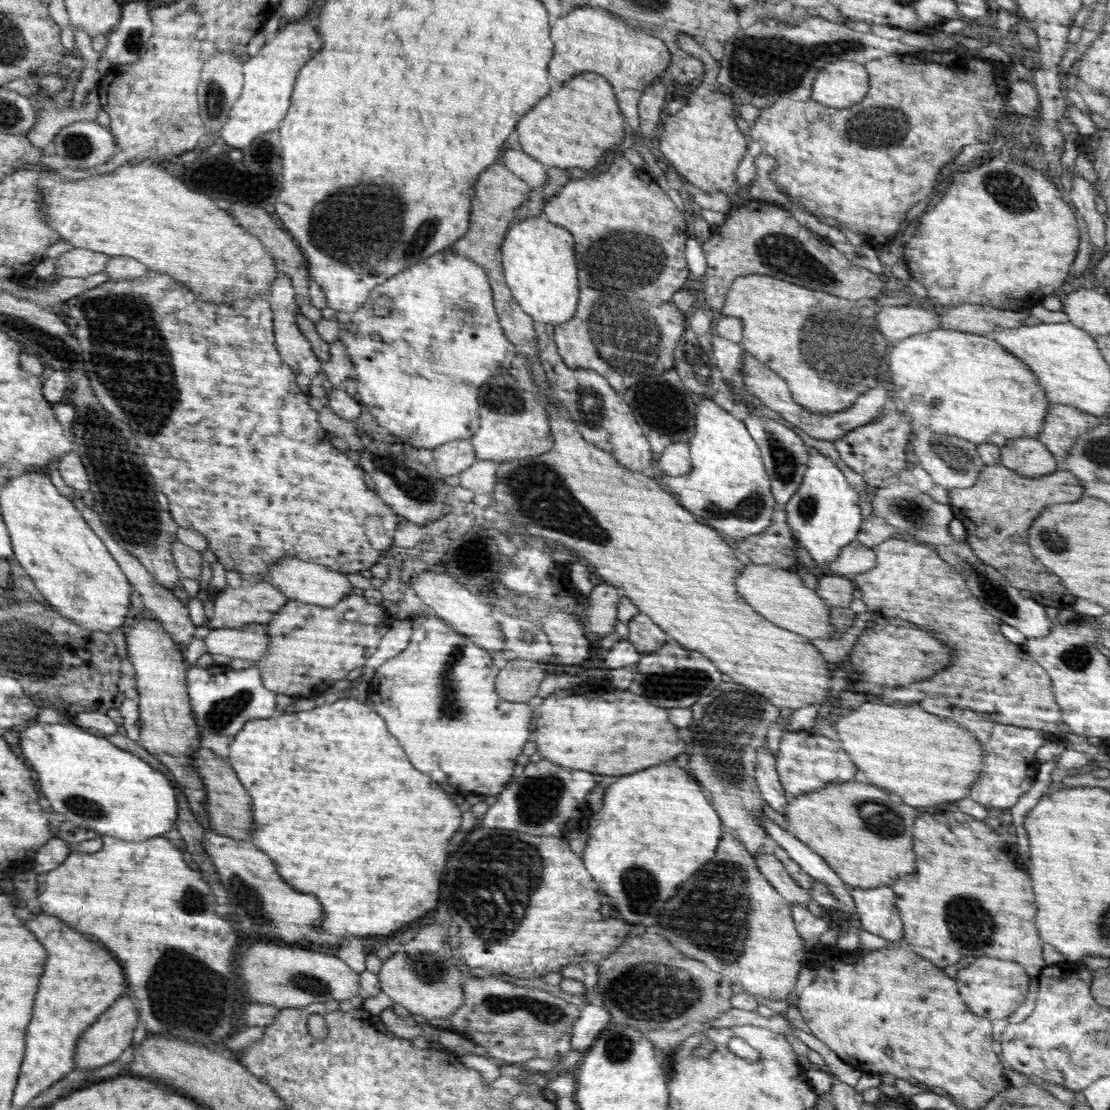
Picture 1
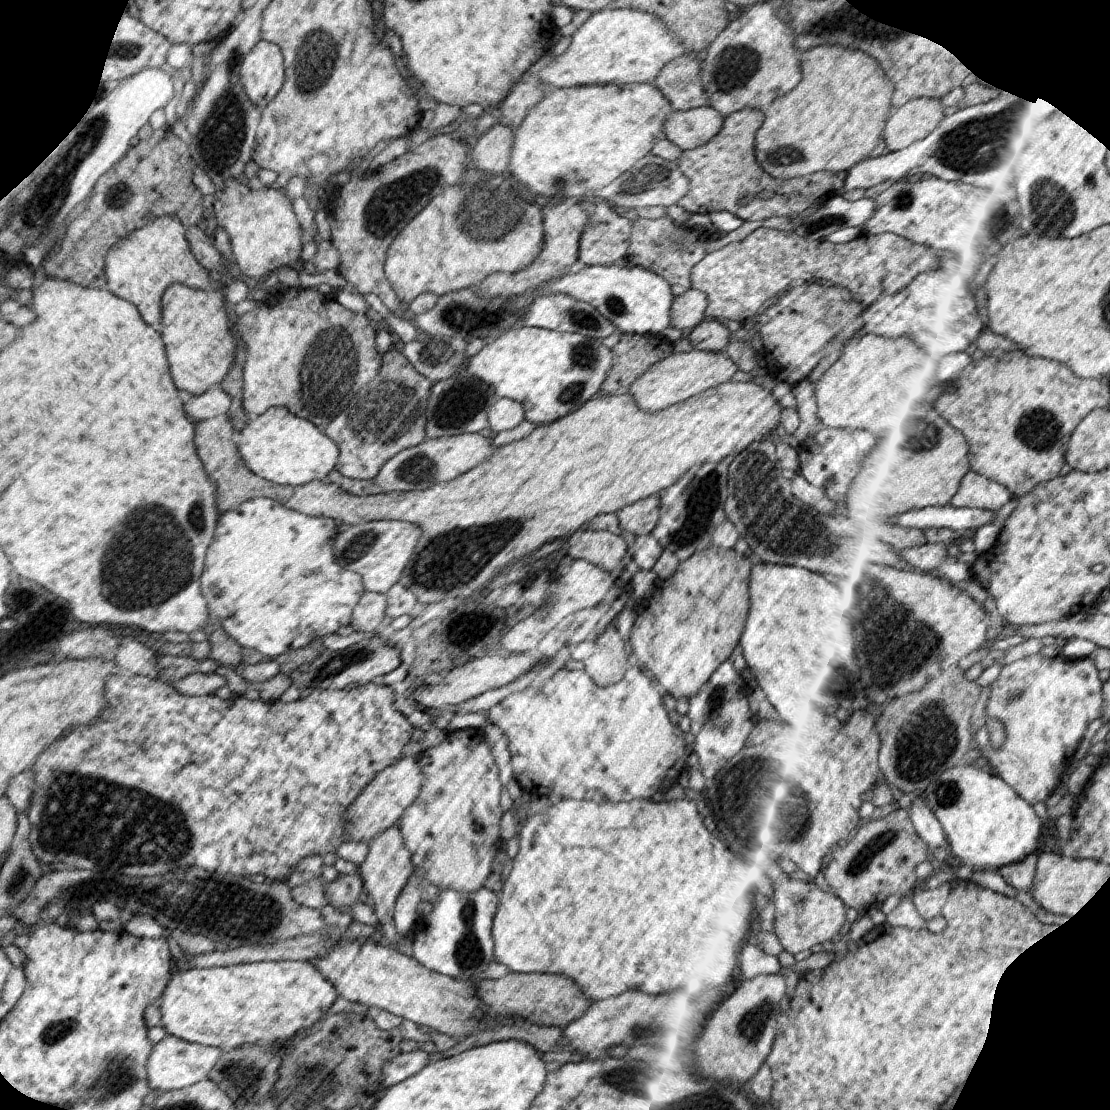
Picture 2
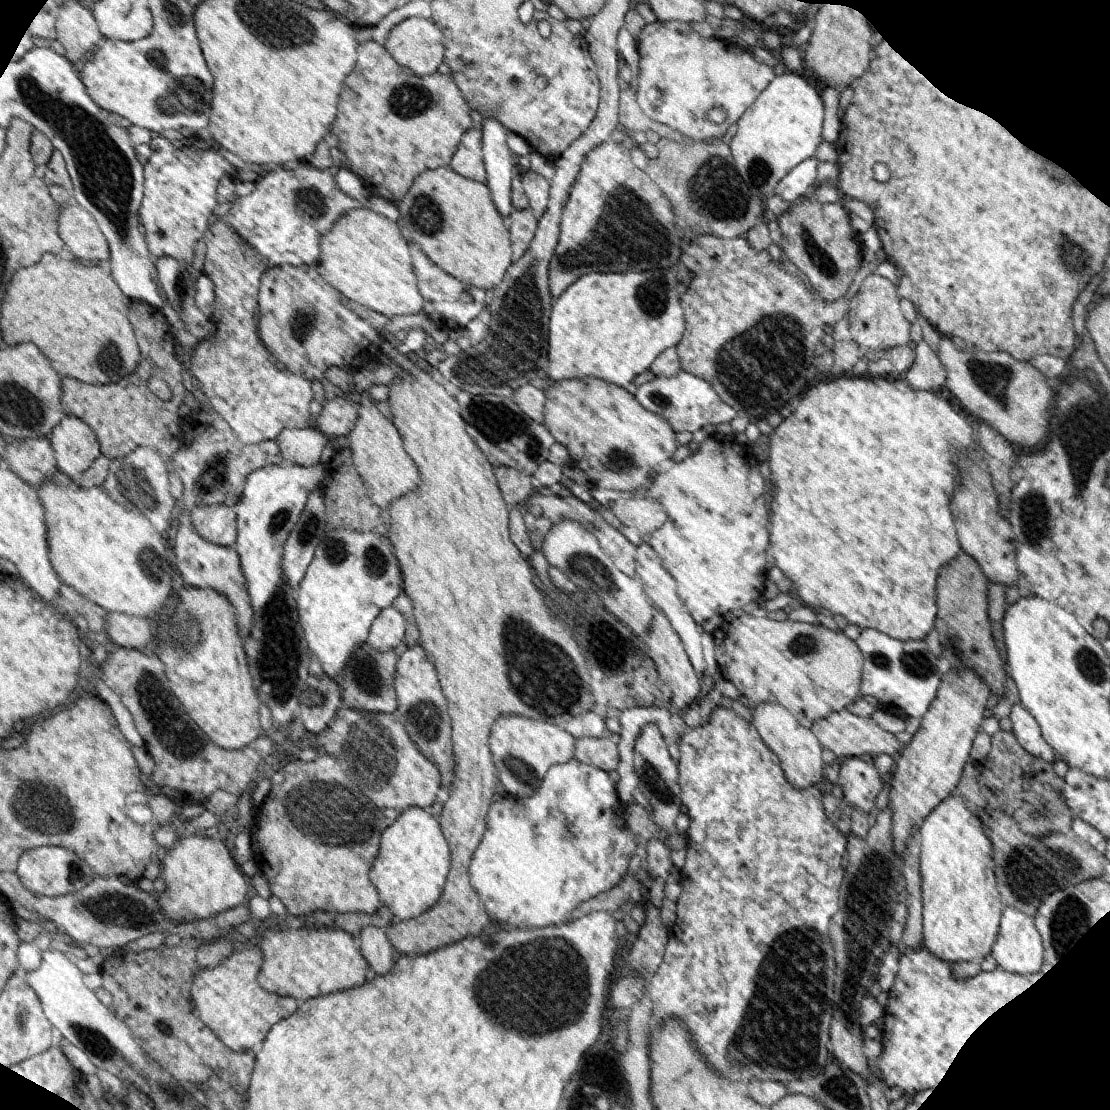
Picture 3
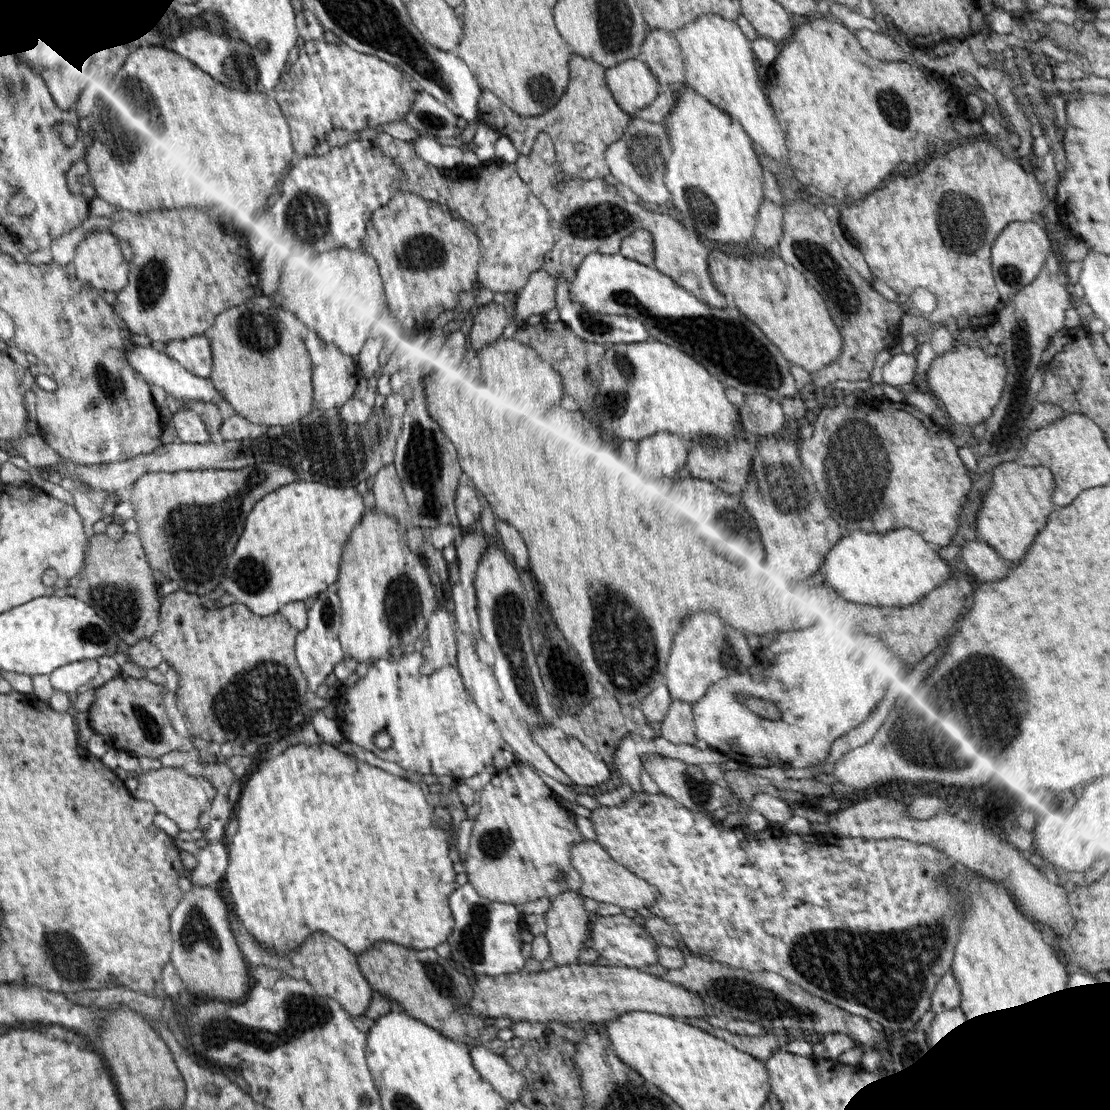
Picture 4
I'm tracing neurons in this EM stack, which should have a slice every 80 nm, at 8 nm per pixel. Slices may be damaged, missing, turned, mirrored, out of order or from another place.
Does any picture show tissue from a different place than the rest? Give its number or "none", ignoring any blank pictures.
none

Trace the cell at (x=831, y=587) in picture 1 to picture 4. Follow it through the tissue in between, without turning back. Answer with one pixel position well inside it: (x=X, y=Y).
(x=490, y=320)

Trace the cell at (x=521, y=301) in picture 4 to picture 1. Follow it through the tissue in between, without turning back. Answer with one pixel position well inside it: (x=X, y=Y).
(x=855, y=558)

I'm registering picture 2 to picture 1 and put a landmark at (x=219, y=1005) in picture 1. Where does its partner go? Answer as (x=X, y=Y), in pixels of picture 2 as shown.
(x=739, y=1103)

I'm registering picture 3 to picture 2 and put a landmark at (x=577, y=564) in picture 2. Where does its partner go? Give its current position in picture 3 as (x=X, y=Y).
(x=550, y=544)

